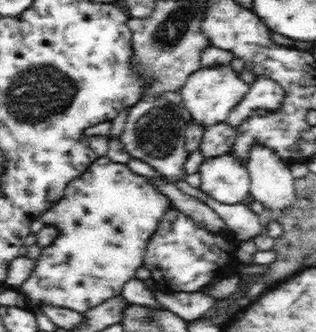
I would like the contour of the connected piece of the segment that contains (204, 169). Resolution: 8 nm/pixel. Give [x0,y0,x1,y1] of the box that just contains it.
[200,153,251,204]

